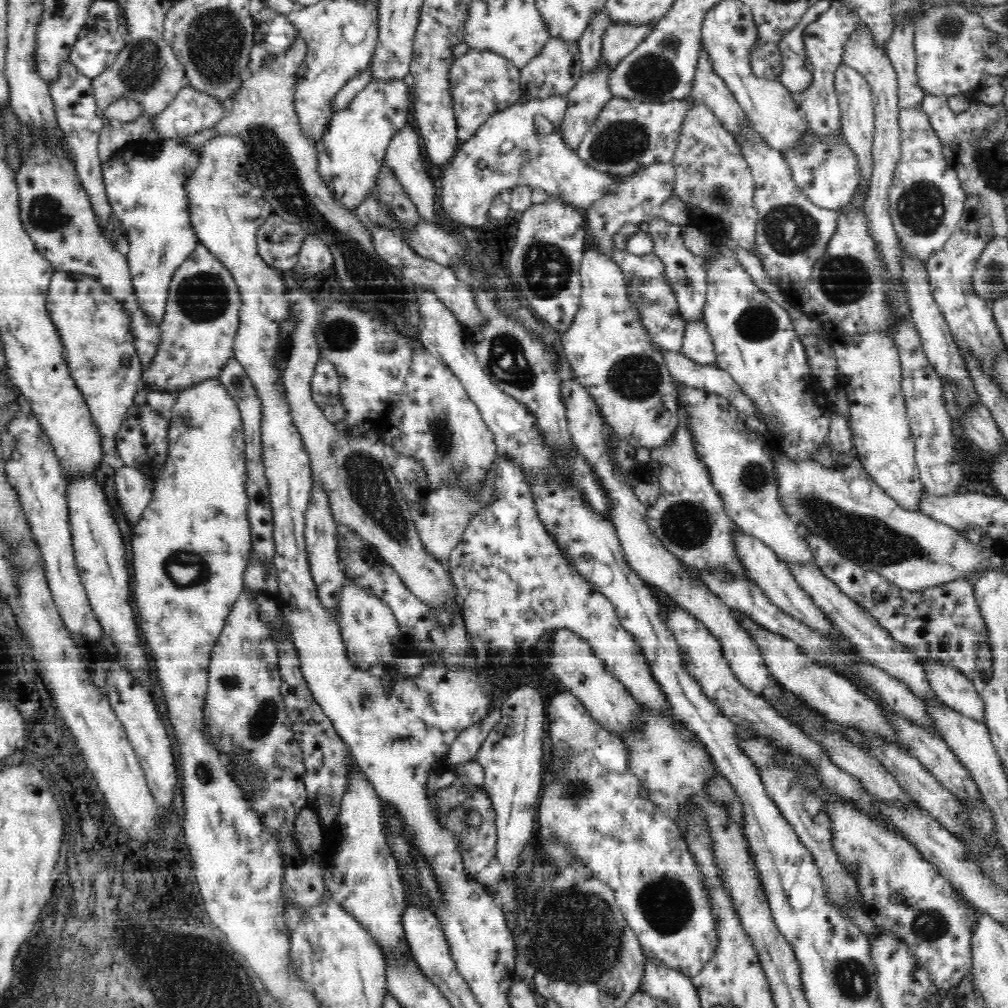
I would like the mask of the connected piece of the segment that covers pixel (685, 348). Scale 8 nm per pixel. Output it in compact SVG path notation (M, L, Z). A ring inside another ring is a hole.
M686 320L686 330L680 352L692 362L712 366L716 362L716 351L705 320Z

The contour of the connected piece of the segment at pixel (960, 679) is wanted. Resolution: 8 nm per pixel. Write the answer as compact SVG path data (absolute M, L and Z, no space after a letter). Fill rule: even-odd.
M922 659L920 664L941 702L972 720L983 722L984 699L980 697L980 689L975 682L936 660Z

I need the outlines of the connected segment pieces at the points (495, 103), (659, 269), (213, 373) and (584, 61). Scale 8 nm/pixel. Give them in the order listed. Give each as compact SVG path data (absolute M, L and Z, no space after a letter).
M470 49L464 56L455 58L448 78L458 127L474 134L490 116L516 104L518 98L523 95L519 76L520 69L511 60L491 51Z
M623 247L621 250L616 250L612 254L612 259L615 260L615 263L624 274L637 276L644 280L659 277L665 270L662 259L658 258L653 252L650 254L636 255L630 254Z
M197 242L194 252L176 269L172 277L166 314L163 322L160 322L160 344L149 365L143 369L142 384L149 390L178 394L210 378L218 379L225 364L233 355L236 332L240 325L239 311L240 293L233 274L203 244Z
M606 8L593 18L591 25L582 34L580 42L578 42L578 50L580 52L581 72L588 74L590 70L596 70L600 66L602 54L602 37L604 31L612 24Z

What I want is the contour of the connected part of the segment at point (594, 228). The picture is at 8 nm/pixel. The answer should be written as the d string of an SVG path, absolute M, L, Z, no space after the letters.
M671 161L650 163L640 168L640 172L625 175L611 193L606 193L603 197L596 199L596 202L586 209L585 228L588 228L588 232L592 234L602 255L610 254L614 250L614 234L624 224L636 224L637 229L638 224L644 224L644 222L648 224L652 218L656 218L654 210L660 208L662 202L674 196L675 176L675 166Z

